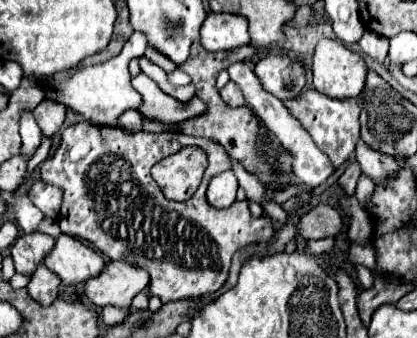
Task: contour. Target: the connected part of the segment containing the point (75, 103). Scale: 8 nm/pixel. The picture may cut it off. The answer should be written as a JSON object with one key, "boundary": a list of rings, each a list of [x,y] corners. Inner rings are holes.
{"boundary":[[[132,33],[132,37],[126,41],[124,49],[120,55],[116,55],[114,59],[94,65],[94,67],[84,67],[80,69],[76,75],[72,75],[70,79],[62,81],[62,83],[52,83],[50,89],[46,89],[46,97],[64,103],[66,107],[78,111],[80,115],[84,115],[86,121],[94,123],[94,125],[118,125],[120,115],[128,109],[138,109],[144,101],[142,95],[132,87],[130,83],[130,71],[128,71],[128,63],[132,57],[140,57],[144,55],[148,47],[148,37],[144,37],[144,33]]]}

